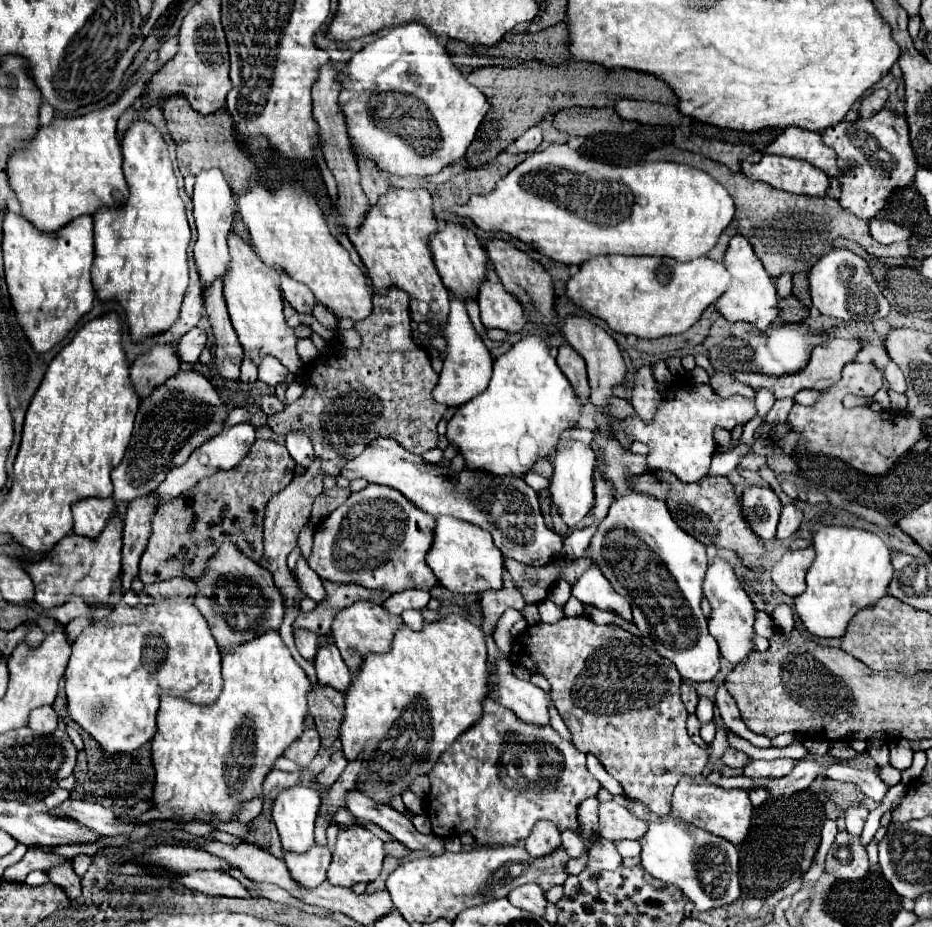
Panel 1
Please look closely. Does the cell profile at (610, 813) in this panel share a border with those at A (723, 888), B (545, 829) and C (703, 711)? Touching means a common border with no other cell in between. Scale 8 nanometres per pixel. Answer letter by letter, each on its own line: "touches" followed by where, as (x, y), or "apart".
A: touches (645, 831)
B: apart
C: apart

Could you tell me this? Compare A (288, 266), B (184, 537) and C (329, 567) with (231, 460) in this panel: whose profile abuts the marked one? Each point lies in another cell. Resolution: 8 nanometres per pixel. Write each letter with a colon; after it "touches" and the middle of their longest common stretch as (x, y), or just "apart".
A: apart
B: touches (210, 476)
C: apart

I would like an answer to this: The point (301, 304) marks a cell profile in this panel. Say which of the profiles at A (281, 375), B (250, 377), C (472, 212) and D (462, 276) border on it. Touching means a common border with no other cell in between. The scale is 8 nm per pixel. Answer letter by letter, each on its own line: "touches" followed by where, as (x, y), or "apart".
A: apart
B: apart
C: apart
D: apart

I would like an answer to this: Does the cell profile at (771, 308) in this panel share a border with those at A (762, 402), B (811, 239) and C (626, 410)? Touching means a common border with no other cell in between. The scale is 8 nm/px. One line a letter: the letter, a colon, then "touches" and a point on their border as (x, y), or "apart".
A: apart
B: touches (753, 252)
C: apart

